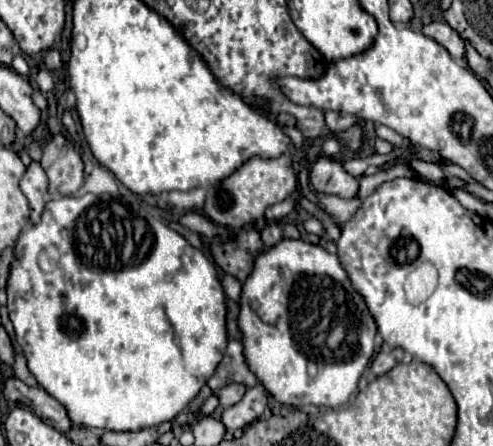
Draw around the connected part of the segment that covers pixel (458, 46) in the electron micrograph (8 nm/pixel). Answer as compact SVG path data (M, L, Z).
M431 22L431 24L427 24L423 28L423 34L431 36L439 44L443 44L457 62L463 60L463 56L465 56L465 42L447 22Z

